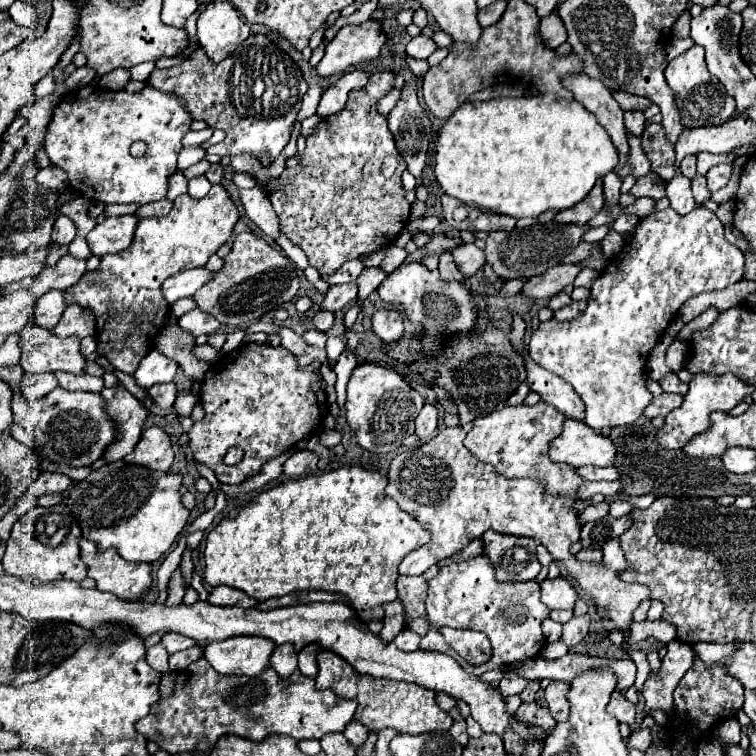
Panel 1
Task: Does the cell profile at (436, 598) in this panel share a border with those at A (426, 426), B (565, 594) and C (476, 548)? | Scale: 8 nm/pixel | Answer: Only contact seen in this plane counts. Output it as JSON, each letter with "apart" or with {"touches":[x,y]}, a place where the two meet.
{"A":"apart","B":{"touches":[540,598]},"C":{"touches":[473,557]}}

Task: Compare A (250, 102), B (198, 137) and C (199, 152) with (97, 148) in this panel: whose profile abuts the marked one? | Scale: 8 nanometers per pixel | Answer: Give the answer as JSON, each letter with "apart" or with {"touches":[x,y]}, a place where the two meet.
{"A":{"touches":[173,95]},"B":{"touches":[182,138]},"C":{"touches":[177,158]}}

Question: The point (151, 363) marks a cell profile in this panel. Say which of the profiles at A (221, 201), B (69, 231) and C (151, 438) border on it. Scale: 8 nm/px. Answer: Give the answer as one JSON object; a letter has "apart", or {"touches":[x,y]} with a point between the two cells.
{"A":{"touches":[141,360]},"B":"apart","C":"apart"}

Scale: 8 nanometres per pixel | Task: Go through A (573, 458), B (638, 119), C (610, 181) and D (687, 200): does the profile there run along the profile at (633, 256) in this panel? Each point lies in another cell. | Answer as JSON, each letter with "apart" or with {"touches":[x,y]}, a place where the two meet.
{"A":{"touches":[593,429]},"B":"apart","C":"apart","D":{"touches":[679,213]}}

